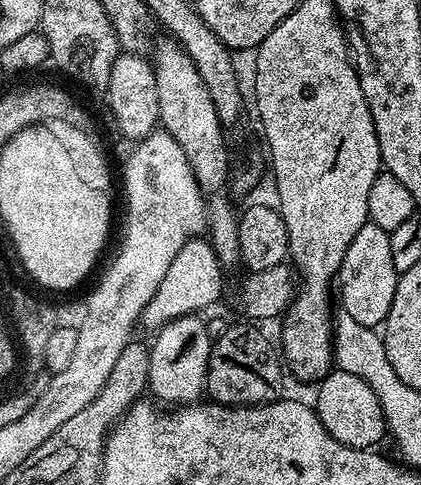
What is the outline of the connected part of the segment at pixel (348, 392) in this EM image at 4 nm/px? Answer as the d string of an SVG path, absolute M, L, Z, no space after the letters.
M334 368L326 377L321 378L317 389L315 408L317 417L323 423L326 433L330 433L339 443L352 449L373 449L387 437L383 407L375 391L360 377Z

